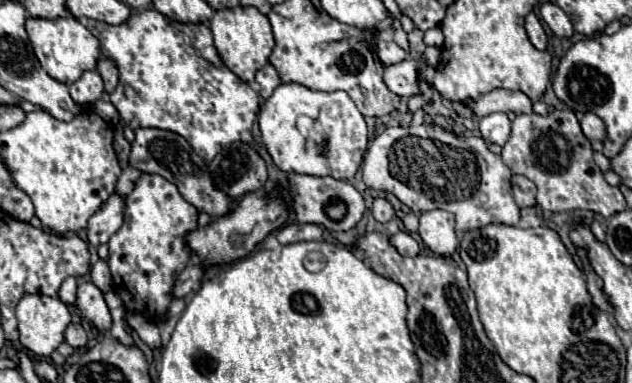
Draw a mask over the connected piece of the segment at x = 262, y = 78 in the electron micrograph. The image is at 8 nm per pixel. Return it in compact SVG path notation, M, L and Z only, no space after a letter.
M268 63L268 65L264 65L258 73L256 73L256 77L254 77L254 81L258 83L258 87L260 87L260 97L262 99L268 99L270 95L272 95L272 91L282 83L280 81L280 75L276 75L276 69Z

